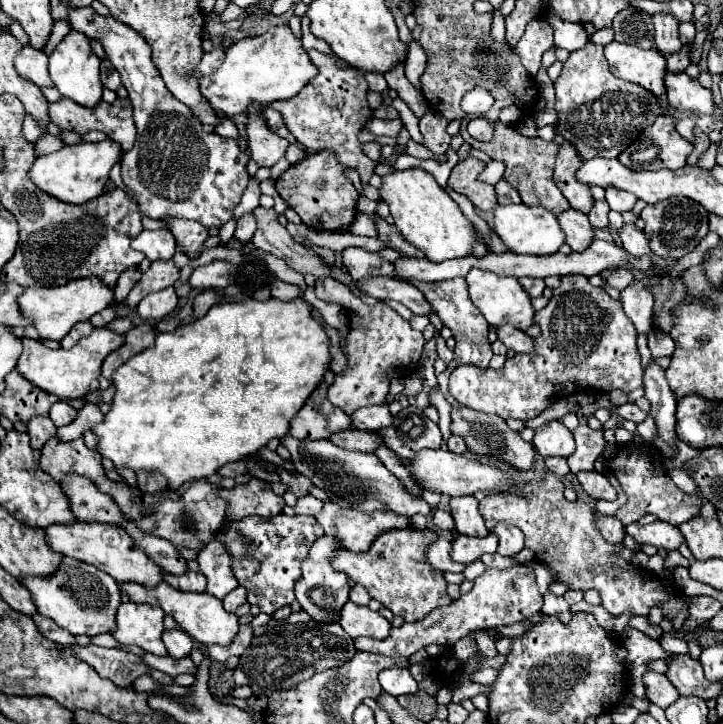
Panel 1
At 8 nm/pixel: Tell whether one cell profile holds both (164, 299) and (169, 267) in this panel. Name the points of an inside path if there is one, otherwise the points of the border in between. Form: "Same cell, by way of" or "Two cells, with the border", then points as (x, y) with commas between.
Two cells, with the border (136, 309), (139, 302), (145, 296), (151, 294), (151, 292), (158, 292), (163, 288), (174, 286)

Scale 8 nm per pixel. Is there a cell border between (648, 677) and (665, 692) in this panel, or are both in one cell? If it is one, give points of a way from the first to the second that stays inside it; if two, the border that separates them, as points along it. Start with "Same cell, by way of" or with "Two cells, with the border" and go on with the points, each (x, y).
Same cell, by way of (656, 686)

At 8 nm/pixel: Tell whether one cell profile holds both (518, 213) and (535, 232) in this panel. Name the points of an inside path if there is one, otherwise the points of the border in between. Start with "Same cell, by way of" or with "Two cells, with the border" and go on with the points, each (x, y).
Same cell, by way of (529, 219)

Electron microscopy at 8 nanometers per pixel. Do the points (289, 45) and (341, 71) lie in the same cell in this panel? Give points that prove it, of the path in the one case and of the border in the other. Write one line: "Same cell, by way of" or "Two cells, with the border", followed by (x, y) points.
Two cells, with the border (269, 107), (269, 104), (272, 104), (273, 102), (294, 98), (318, 74), (317, 67), (311, 62), (311, 59), (308, 55), (308, 51)

